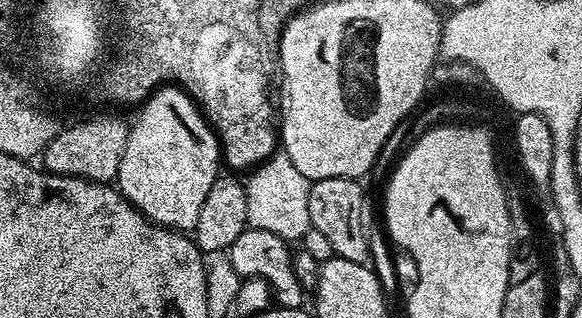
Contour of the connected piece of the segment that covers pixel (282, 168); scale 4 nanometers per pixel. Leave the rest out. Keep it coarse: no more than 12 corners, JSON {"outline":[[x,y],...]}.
{"outline":[[283,152],[246,181],[247,224],[288,242],[312,229],[313,192]]}

